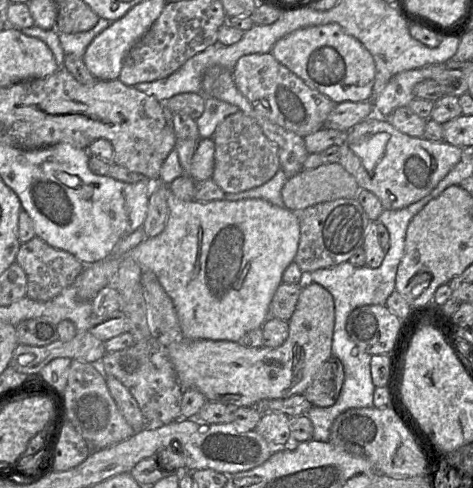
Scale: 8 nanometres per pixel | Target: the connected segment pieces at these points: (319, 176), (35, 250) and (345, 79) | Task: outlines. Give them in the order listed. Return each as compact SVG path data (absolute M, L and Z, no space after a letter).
M338 162L303 169L287 179L281 197L287 209L303 210L340 198L356 199L361 188Z
M37 236L21 243L16 263L27 277L26 296L36 301L48 301L56 297L76 281L84 267L84 264L69 252L54 248Z
M336 24L309 26L293 31L272 47L272 56L335 104L369 101L375 80L375 63L370 52Z

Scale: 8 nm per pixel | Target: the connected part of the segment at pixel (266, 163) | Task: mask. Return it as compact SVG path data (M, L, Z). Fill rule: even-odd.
M240 110L220 122L211 138L215 145L211 179L224 193L239 193L261 186L280 169L276 145L264 135L253 118Z

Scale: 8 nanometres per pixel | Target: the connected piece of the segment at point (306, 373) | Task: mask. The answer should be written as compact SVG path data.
M310 282L302 287L295 310L288 320L288 337L277 348L250 348L239 342L227 340L187 340L181 337L169 338L164 342L166 342L167 354L183 390L196 389L206 397L207 401L221 402L231 407L252 407L265 399L284 399L303 394L321 365L332 356L333 328L334 301L332 296L321 285Z

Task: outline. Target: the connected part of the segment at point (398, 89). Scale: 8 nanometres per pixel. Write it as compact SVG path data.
M431 65L396 74L389 80L382 93L374 101L374 114L386 118L395 109L408 106L414 99L414 86L430 78Z

